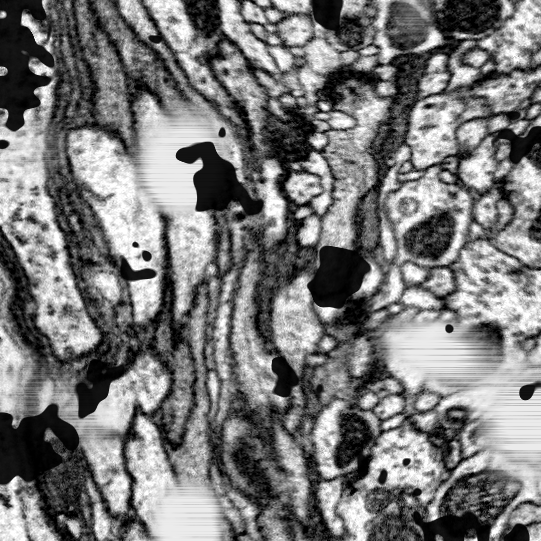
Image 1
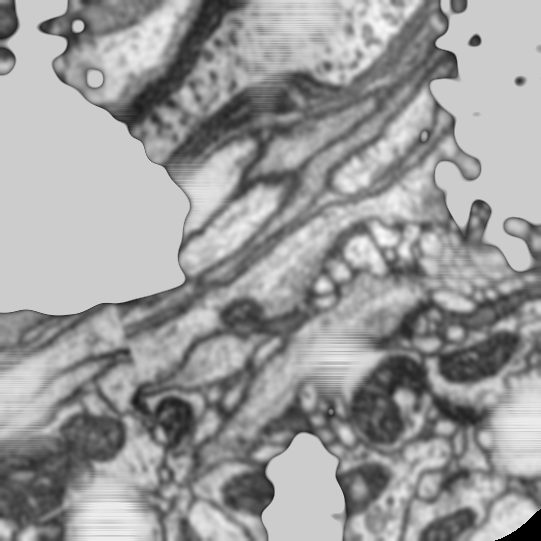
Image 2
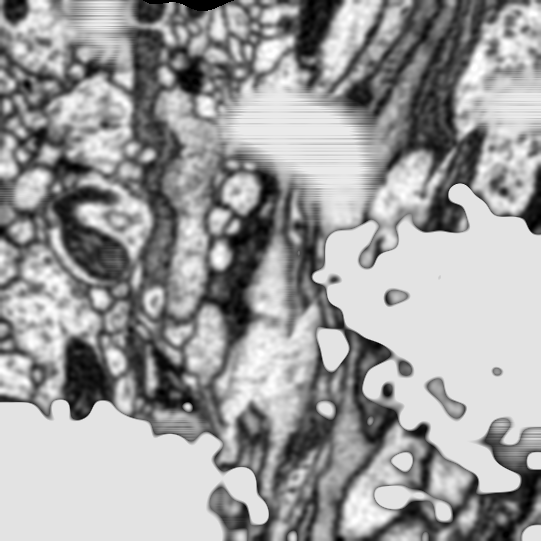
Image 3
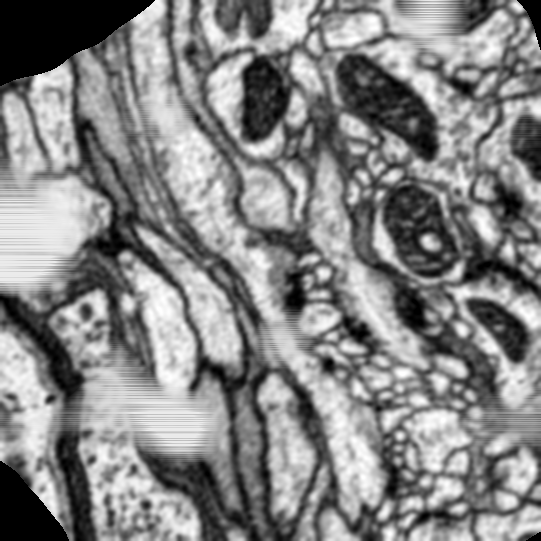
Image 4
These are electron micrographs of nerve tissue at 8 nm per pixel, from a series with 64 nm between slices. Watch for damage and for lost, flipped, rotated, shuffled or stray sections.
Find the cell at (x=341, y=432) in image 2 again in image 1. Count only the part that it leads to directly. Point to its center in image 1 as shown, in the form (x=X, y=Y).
(x=442, y=283)

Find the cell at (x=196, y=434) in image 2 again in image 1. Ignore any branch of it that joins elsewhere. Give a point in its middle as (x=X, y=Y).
(x=391, y=406)

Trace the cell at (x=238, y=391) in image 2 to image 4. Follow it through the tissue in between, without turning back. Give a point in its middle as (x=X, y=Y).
(x=308, y=134)

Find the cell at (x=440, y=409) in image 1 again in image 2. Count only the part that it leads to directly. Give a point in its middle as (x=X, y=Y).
(x=218, y=532)

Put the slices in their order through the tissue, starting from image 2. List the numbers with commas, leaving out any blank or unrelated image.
2, 4, 3, 1

